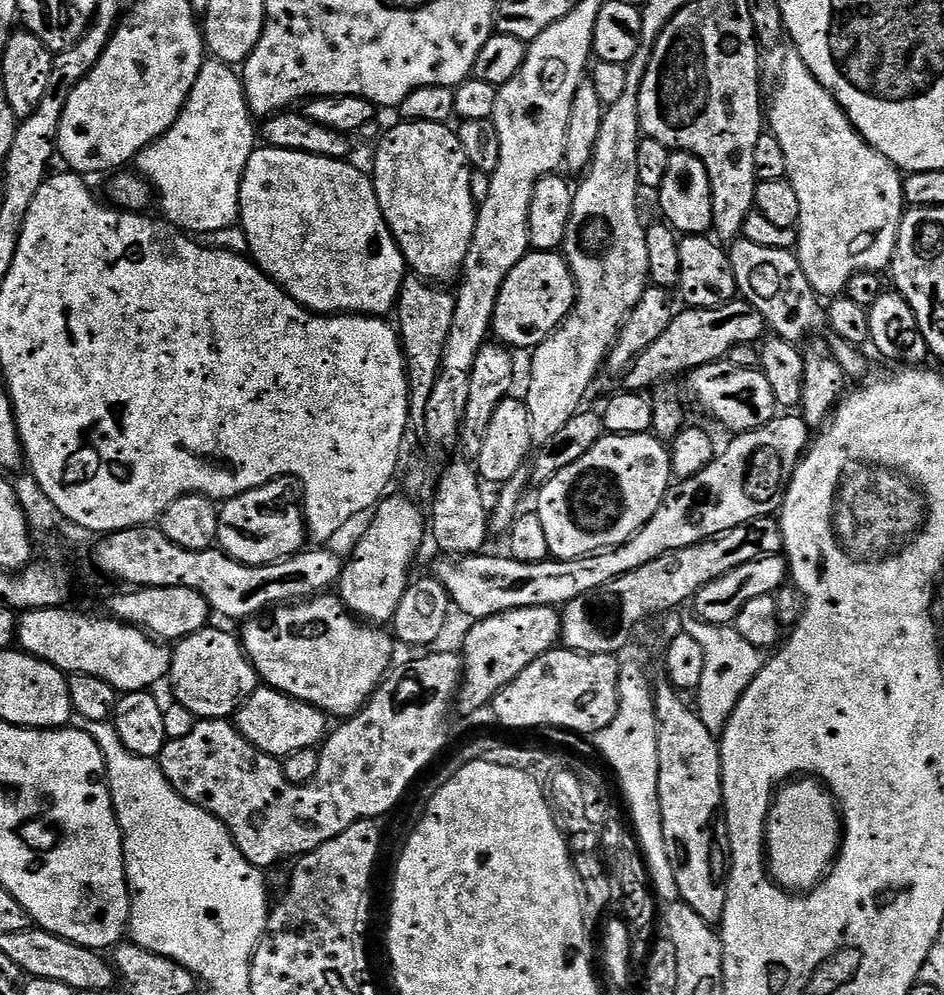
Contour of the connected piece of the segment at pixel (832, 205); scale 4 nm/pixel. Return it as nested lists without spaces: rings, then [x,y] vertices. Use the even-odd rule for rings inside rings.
[[[794,50],[785,51],[779,57],[780,69],[777,70],[776,89],[772,92],[772,97],[766,100],[766,124],[773,136],[778,138],[782,145],[782,150],[786,154],[787,179],[794,186],[794,194],[798,194],[798,210],[800,211],[800,222],[796,228],[796,247],[794,249],[802,270],[810,282],[810,286],[815,290],[817,296],[821,298],[835,298],[847,289],[850,278],[854,278],[863,272],[883,273],[892,263],[892,255],[896,249],[896,239],[900,229],[900,219],[904,217],[906,205],[904,203],[904,182],[899,168],[895,168],[885,156],[878,154],[864,141],[858,134],[858,130],[848,121],[848,115],[838,106],[838,102],[826,91],[821,84],[810,74],[806,62]]]

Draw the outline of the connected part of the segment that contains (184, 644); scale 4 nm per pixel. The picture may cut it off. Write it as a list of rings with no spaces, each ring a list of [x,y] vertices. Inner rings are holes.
[[[207,626],[175,645],[170,681],[175,703],[186,706],[196,717],[223,720],[235,717],[258,686],[256,667],[248,661],[243,643],[220,628]]]

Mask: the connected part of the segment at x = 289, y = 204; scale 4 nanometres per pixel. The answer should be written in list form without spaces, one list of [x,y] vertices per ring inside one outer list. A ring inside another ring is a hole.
[[[267,146],[253,148],[240,178],[238,224],[244,227],[251,259],[303,308],[321,314],[384,318],[395,309],[400,296],[406,275],[404,256],[388,229],[371,175],[348,162],[344,158],[315,156],[309,152]]]

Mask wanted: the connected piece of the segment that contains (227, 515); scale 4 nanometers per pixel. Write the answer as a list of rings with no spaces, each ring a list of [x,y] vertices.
[[[295,479],[271,480],[269,484],[263,484],[260,488],[236,496],[233,500],[223,501],[220,508],[220,521],[216,535],[219,551],[225,552],[232,559],[243,564],[276,564],[279,560],[295,556],[305,547],[304,536],[306,540],[302,492]]]

